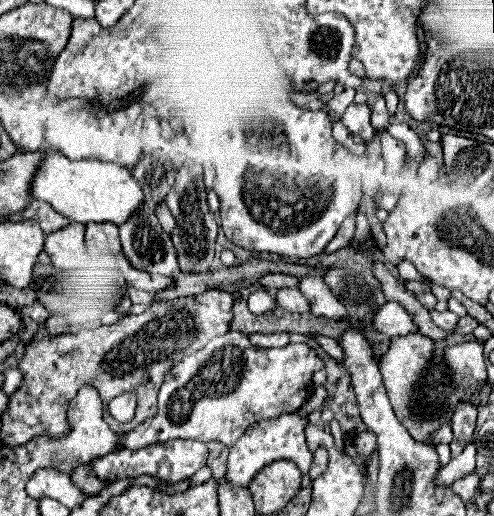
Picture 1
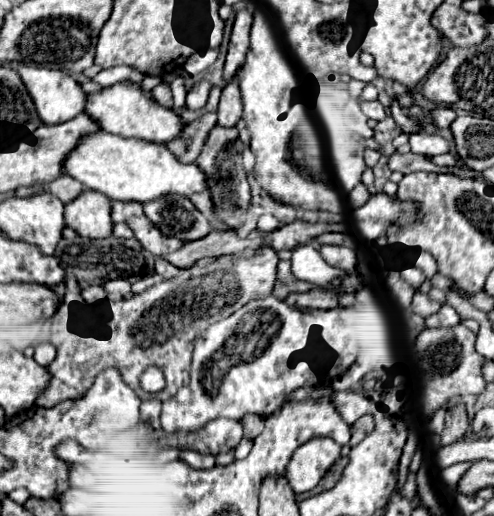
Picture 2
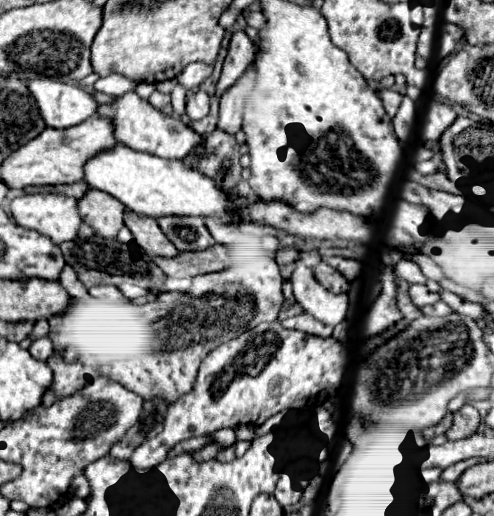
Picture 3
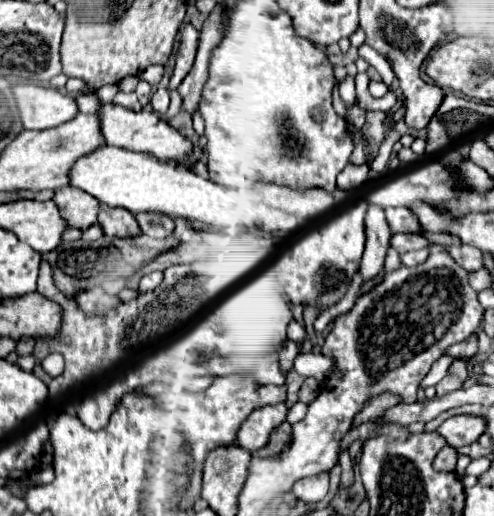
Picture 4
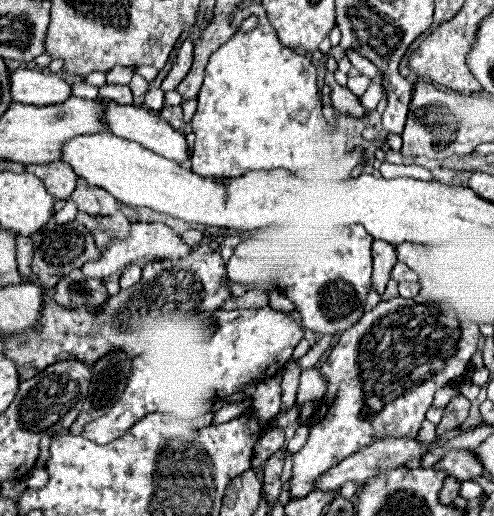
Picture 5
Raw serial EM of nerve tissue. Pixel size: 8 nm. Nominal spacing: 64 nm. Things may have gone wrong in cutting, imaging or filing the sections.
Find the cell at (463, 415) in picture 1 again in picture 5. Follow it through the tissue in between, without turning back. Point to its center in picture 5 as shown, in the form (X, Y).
(457, 415)

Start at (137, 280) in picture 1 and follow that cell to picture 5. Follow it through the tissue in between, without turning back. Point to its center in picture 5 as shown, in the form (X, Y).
(91, 200)

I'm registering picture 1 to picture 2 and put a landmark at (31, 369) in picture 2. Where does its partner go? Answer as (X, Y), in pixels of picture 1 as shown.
(3, 398)

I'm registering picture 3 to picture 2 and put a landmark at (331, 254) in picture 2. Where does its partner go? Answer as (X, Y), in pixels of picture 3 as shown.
(331, 281)

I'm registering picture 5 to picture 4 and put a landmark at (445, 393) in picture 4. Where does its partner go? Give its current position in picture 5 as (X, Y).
(450, 422)

